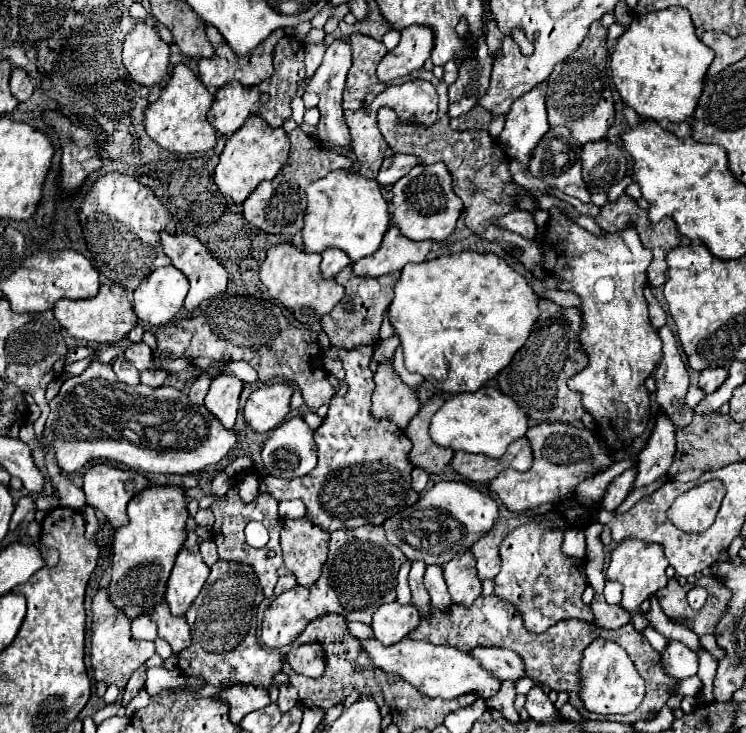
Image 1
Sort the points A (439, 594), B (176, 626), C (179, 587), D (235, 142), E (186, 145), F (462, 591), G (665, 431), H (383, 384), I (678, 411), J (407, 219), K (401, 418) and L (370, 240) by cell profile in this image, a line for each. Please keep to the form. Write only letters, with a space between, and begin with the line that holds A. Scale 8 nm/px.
A
B
C
D
E
F
G
H K
I
J
L

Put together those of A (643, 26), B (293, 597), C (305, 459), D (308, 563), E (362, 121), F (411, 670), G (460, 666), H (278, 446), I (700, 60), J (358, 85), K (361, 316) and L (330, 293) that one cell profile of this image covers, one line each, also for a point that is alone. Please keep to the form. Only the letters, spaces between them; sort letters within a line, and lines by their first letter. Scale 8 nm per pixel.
A I
B
C H
D
E
F G
J
K
L

